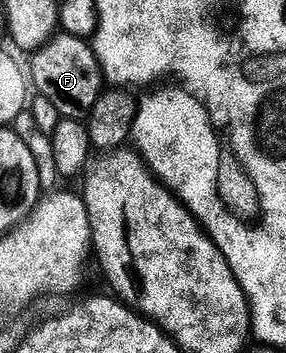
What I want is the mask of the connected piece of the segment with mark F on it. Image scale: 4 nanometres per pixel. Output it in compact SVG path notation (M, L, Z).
M61 32L53 36L52 40L45 41L31 54L32 62L26 65L26 73L30 78L30 85L39 96L45 97L54 105L61 118L80 119L87 115L94 107L96 100L102 94L102 74L96 62L89 42L82 37L71 37L70 34Z

